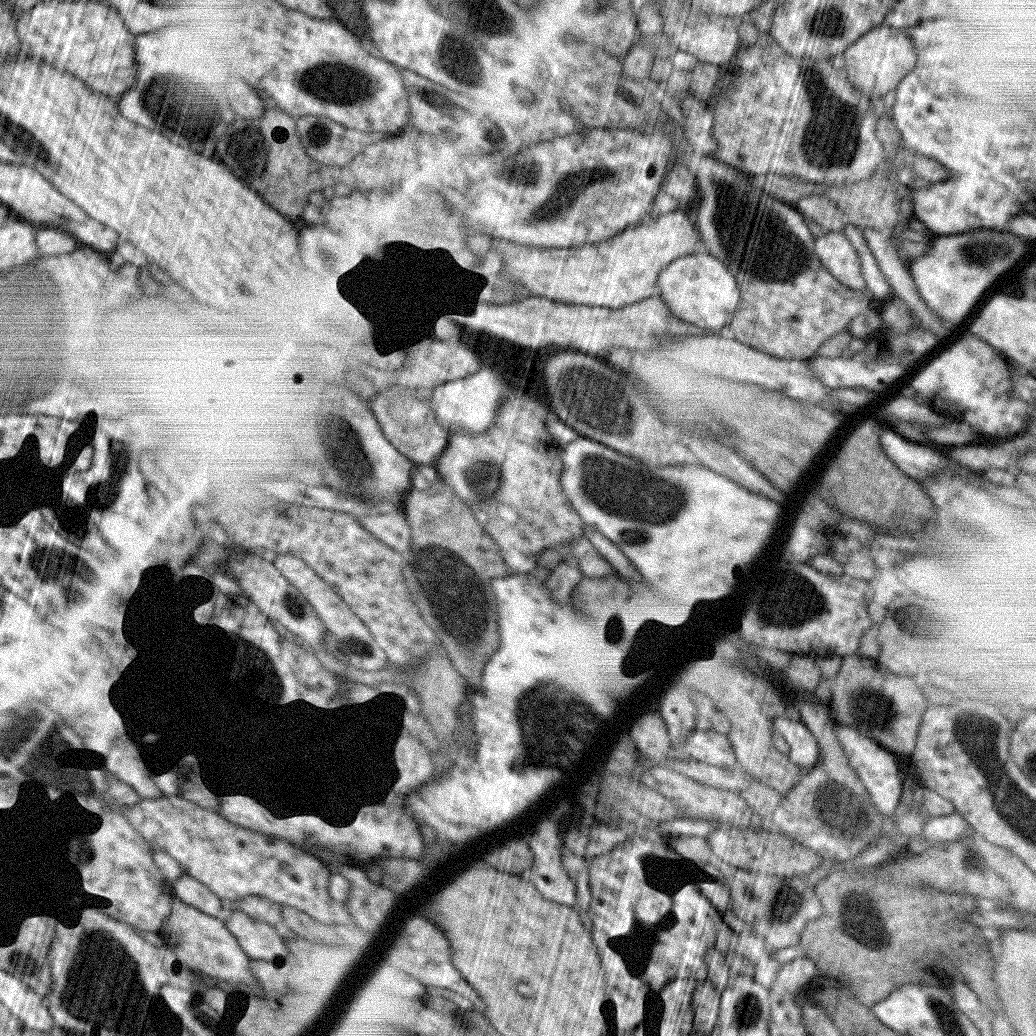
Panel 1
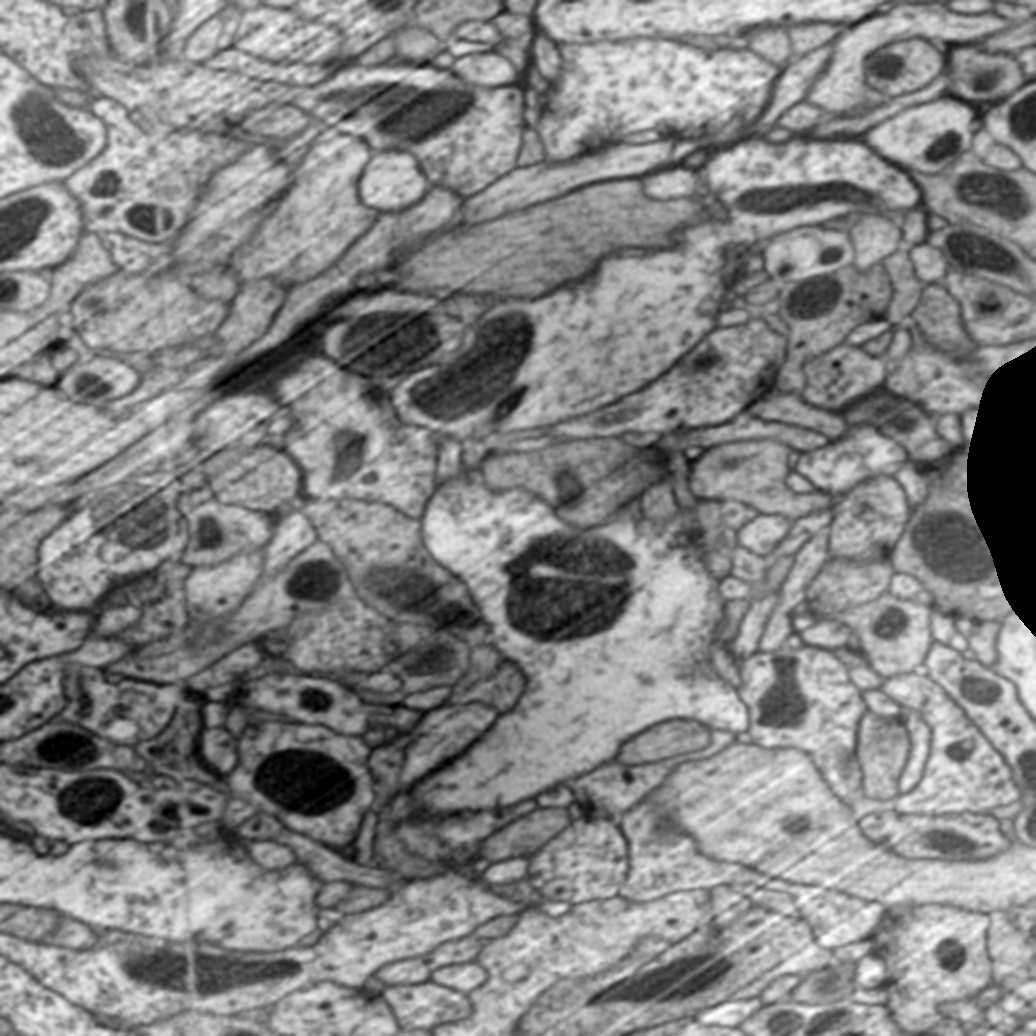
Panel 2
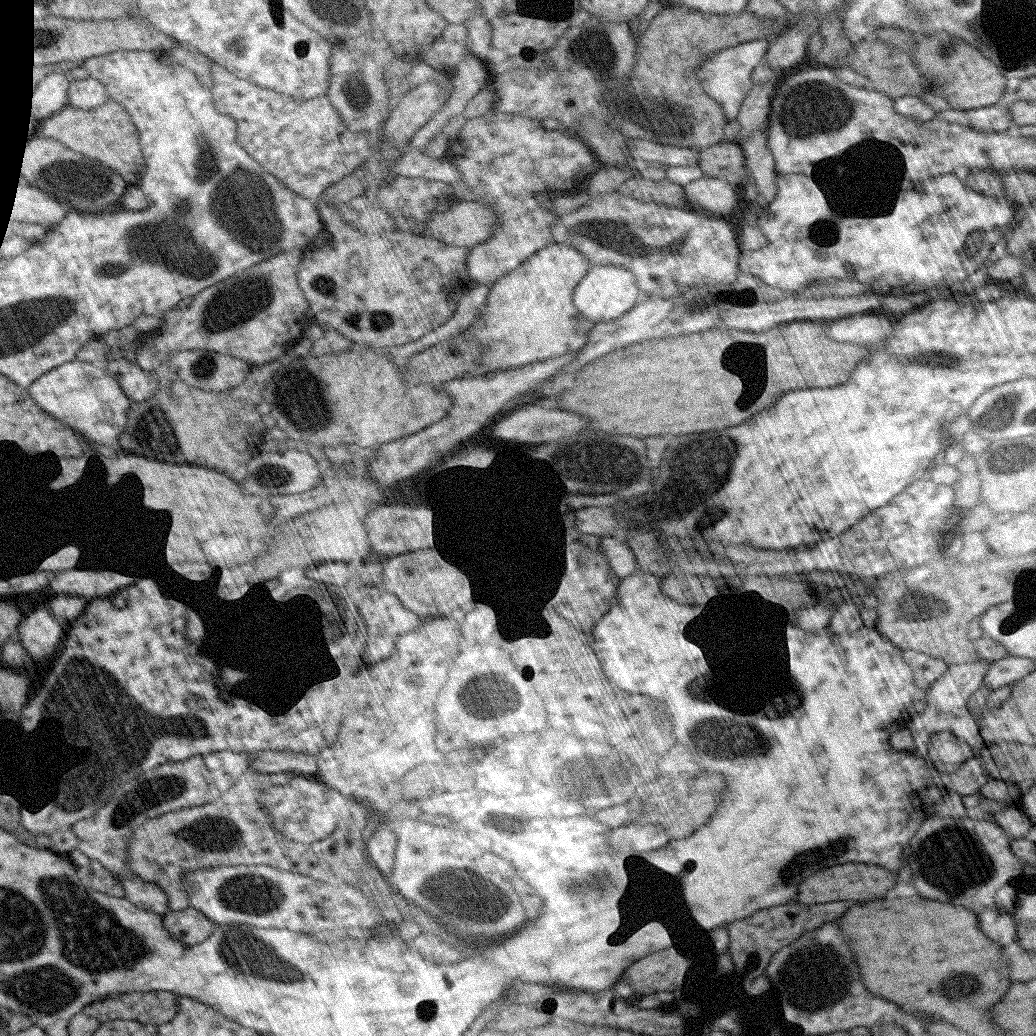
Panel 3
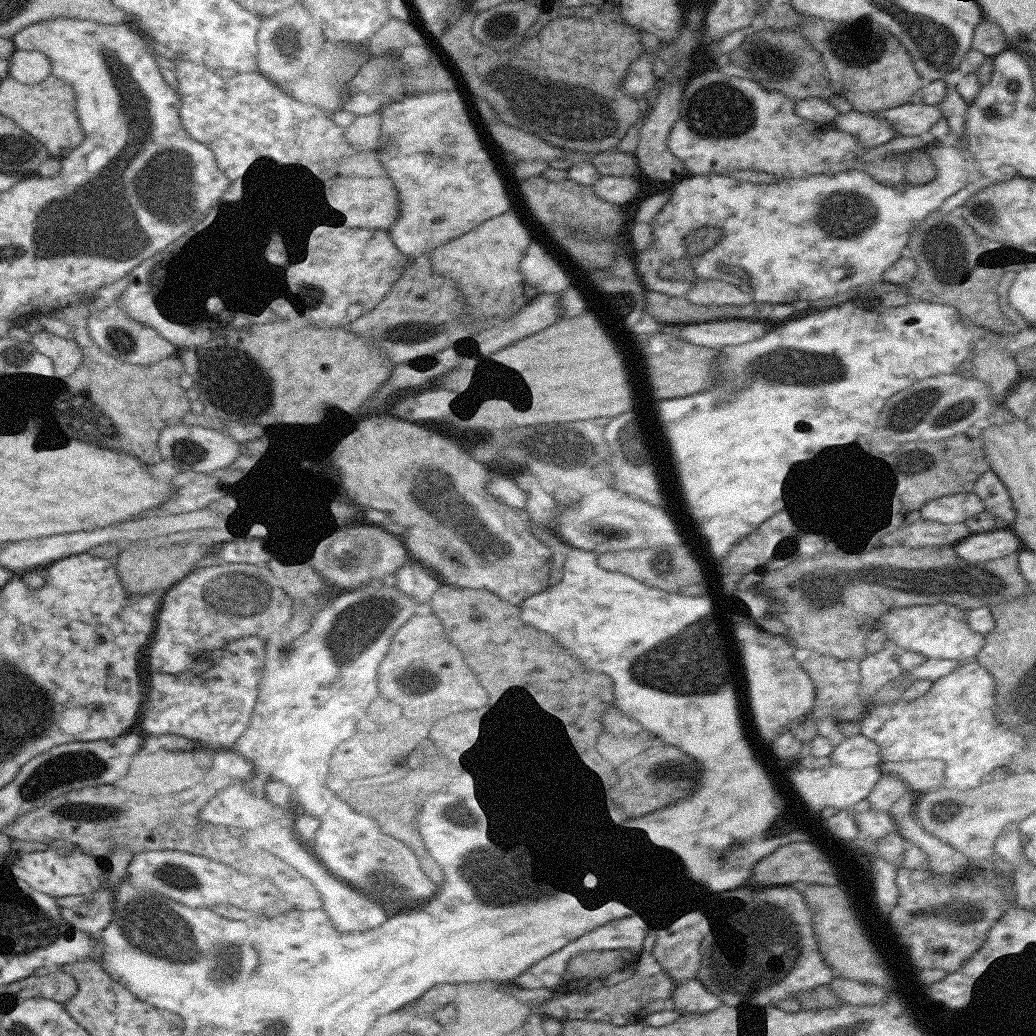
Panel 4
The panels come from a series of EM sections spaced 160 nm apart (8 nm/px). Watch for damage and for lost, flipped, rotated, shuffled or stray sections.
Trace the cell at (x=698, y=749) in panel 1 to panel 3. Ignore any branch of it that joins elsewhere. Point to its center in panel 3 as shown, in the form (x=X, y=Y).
(x=948, y=701)

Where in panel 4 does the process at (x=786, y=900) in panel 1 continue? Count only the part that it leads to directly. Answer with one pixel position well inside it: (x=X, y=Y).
(x=973, y=820)

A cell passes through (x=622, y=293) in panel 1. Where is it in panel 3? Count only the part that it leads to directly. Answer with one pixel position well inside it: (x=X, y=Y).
(x=531, y=316)

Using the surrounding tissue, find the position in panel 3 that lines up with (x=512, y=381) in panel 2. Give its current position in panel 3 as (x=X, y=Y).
(x=702, y=515)

